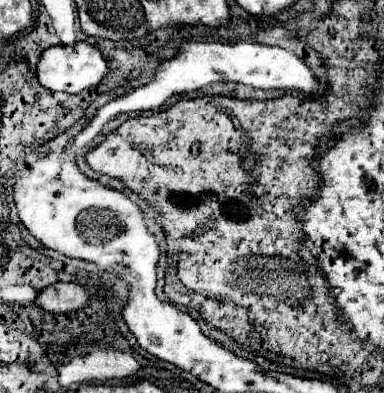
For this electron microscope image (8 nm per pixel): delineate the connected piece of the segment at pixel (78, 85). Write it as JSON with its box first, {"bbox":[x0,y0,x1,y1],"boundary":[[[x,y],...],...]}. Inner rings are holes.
{"bbox":[37,41,109,93],"boundary":[[[79,41],[75,45],[59,45],[49,47],[41,53],[37,63],[37,77],[39,83],[49,91],[63,91],[63,93],[83,93],[101,85],[105,75],[109,73],[109,63],[103,55],[87,41]]]}

